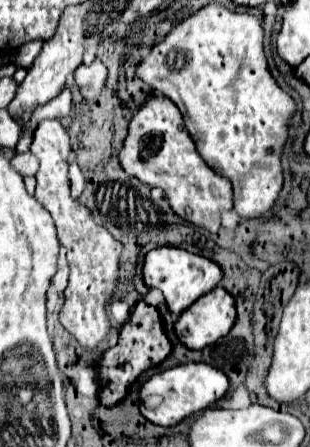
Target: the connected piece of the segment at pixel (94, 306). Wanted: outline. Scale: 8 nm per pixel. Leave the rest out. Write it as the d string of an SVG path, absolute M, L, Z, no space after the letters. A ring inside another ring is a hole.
M43 120L39 124L39 128L33 134L31 152L39 160L39 170L35 176L37 178L35 198L53 216L59 242L67 248L67 262L71 268L69 286L65 290L65 304L61 308L59 320L63 328L75 336L81 348L91 352L111 332L107 306L115 300L123 244L119 244L119 240L115 240L107 228L95 224L91 210L83 202L71 196L69 160L67 160L71 154L71 142L59 120Z

